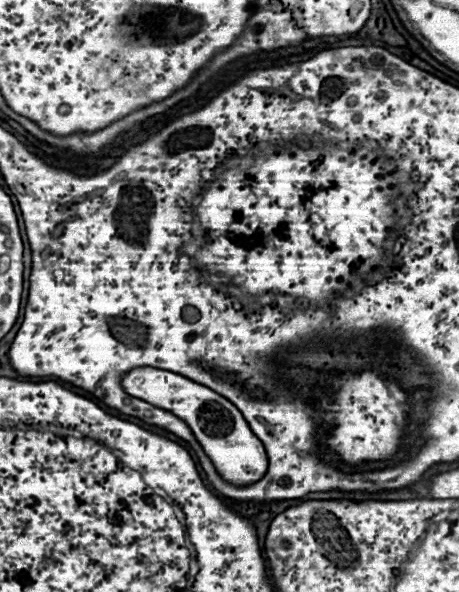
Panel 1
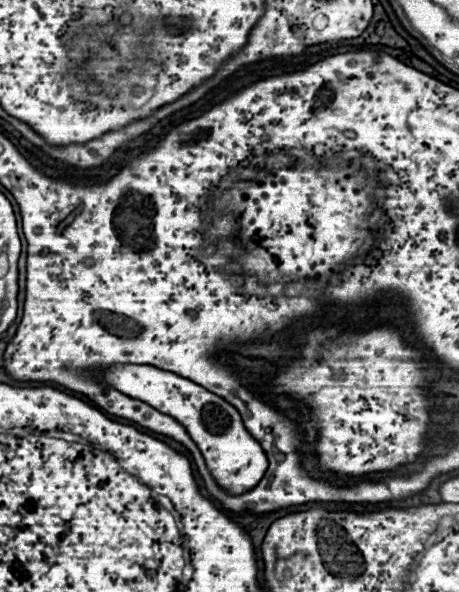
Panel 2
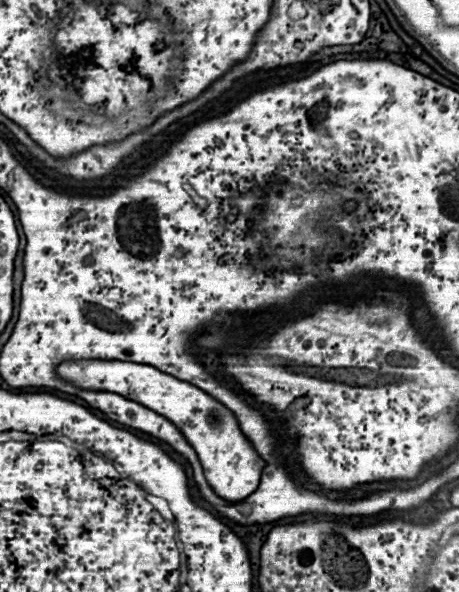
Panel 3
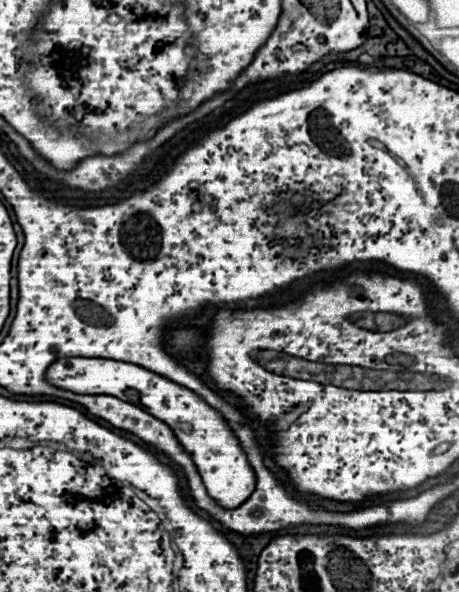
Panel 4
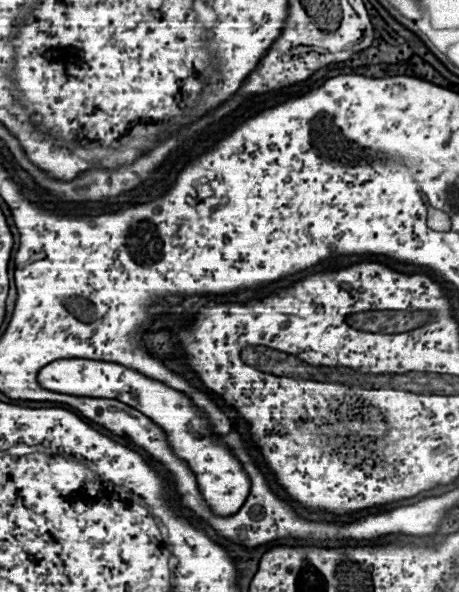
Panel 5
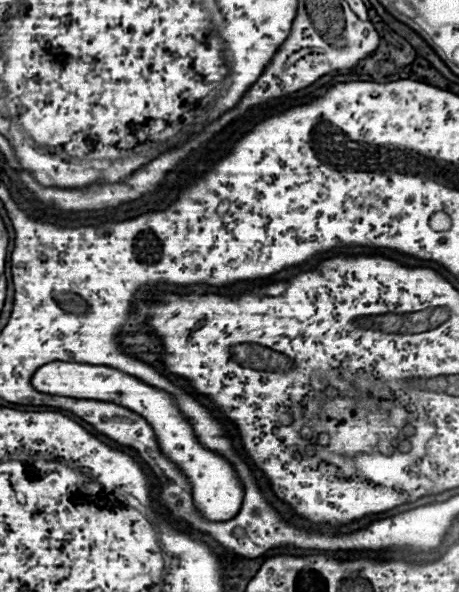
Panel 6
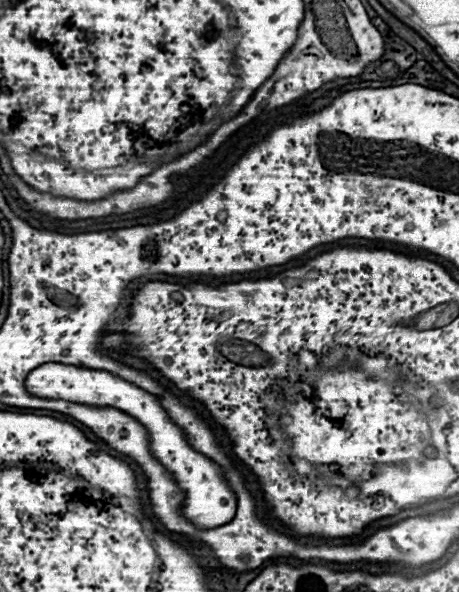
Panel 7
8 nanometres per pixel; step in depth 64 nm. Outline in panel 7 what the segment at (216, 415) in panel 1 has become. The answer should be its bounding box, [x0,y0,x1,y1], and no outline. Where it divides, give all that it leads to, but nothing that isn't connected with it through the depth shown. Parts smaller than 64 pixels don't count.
[26,362,236,528]

